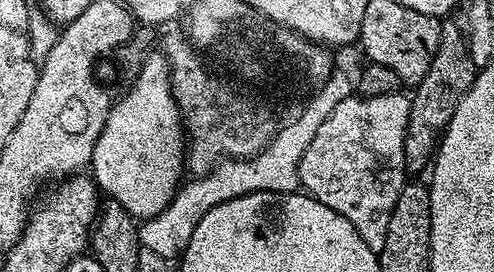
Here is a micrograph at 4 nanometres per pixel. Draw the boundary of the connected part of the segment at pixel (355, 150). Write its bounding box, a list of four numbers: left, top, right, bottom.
[299,91,410,254]

